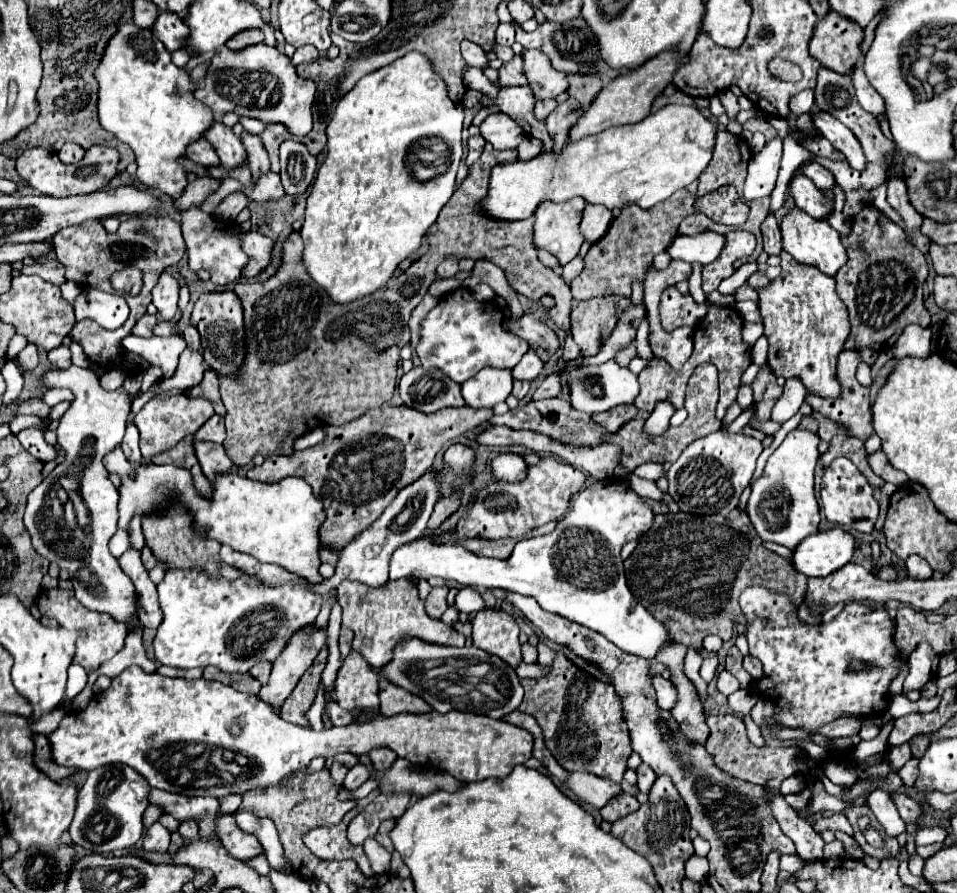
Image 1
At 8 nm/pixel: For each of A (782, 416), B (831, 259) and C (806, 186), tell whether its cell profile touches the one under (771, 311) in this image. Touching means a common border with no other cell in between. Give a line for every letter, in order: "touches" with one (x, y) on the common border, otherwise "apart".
A: touches (801, 383)
B: touches (808, 264)
C: apart

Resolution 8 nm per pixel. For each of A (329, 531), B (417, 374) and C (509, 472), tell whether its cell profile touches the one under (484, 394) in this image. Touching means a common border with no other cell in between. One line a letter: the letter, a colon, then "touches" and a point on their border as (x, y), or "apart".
A: touches (477, 407)
B: touches (462, 395)
C: apart

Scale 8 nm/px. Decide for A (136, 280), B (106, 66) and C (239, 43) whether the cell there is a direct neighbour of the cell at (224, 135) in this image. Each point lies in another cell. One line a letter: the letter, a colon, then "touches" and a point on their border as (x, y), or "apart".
A: apart
B: touches (209, 127)
C: apart

